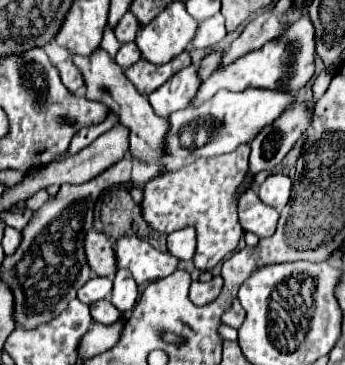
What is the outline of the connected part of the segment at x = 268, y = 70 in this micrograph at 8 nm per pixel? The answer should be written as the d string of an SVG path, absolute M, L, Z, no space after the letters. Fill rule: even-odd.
M301 17L299 23L291 25L289 33L285 33L283 37L279 37L275 41L269 41L259 51L251 51L251 53L239 57L239 61L227 65L227 69L215 71L199 87L199 91L193 97L189 107L199 107L203 101L209 101L213 97L213 93L219 91L219 89L243 91L247 87L265 87L265 89L297 91L299 87L303 87L313 77L313 71L315 71L313 59L315 59L315 31L313 31L313 25L311 25L309 17Z

